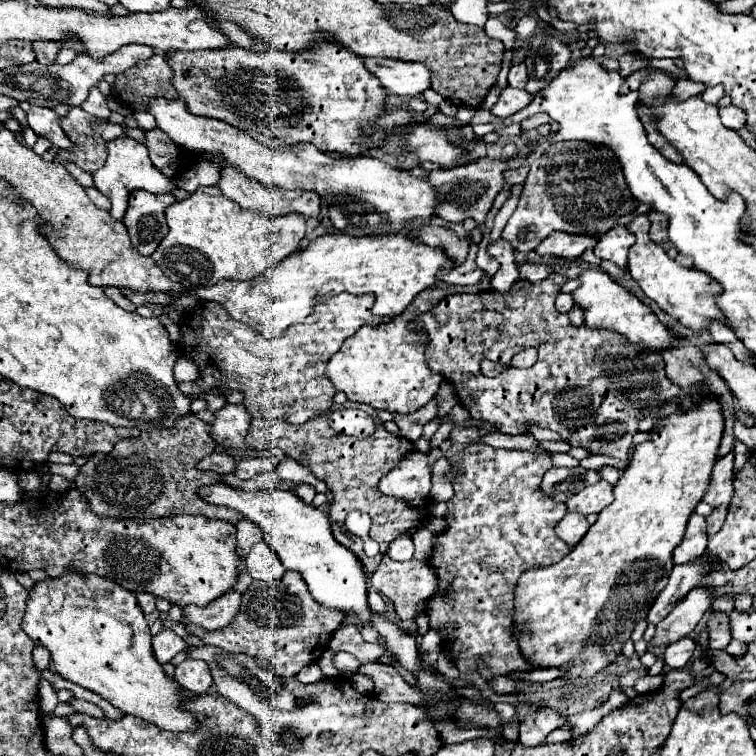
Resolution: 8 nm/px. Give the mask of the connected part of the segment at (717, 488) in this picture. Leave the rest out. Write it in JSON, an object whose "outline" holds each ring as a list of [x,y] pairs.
{"outline":[[[729,452],[727,456],[719,458],[713,466],[711,472],[711,480],[709,480],[709,488],[703,496],[703,502],[711,504],[711,506],[729,506],[731,498],[735,494],[733,488],[733,452]]]}

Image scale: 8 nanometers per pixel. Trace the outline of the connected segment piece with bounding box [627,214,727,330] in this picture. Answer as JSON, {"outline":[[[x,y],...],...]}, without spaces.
{"outline":[[[637,214],[637,216],[633,218],[633,222],[629,222],[627,228],[629,228],[629,230],[635,234],[635,238],[637,238],[635,244],[633,244],[631,250],[629,250],[628,270],[631,272],[633,280],[641,286],[641,290],[643,290],[651,300],[655,300],[657,306],[659,306],[663,312],[667,312],[669,316],[673,316],[675,320],[679,320],[683,326],[687,326],[687,328],[691,328],[691,330],[705,330],[705,326],[707,326],[711,320],[719,320],[719,318],[721,318],[723,322],[727,322],[727,320],[723,318],[723,312],[715,306],[715,300],[713,300],[713,296],[721,292],[721,286],[717,286],[717,282],[715,282],[709,274],[703,274],[701,270],[695,270],[695,268],[685,268],[685,266],[677,264],[675,260],[669,260],[669,256],[665,254],[665,250],[659,248],[655,242],[651,242],[649,236],[647,236],[647,232],[649,232],[649,218],[647,218],[647,214]]]}

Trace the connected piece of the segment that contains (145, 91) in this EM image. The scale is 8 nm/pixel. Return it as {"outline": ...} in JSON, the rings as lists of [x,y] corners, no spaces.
{"outline":[[[153,56],[137,62],[115,80],[115,98],[123,104],[139,104],[147,98],[175,100],[177,92],[171,86],[171,68],[163,56]]]}

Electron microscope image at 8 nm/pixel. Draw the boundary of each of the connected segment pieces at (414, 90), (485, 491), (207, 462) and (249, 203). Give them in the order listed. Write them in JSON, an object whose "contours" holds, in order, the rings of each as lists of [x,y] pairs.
{"contours":[[[[363,58],[363,62],[391,94],[417,96],[431,86],[431,72],[421,62],[399,62],[391,58]]],[[[477,442],[477,444],[469,444],[469,446],[465,448],[465,452],[455,454],[455,456],[451,458],[451,464],[453,464],[453,462],[461,466],[463,474],[453,480],[455,496],[447,502],[447,514],[445,514],[445,516],[449,518],[447,530],[439,534],[439,546],[437,546],[437,548],[433,550],[433,554],[431,554],[431,566],[433,566],[435,572],[437,572],[439,586],[437,586],[437,592],[429,598],[425,612],[427,612],[427,616],[429,616],[429,626],[431,626],[431,628],[443,628],[443,648],[445,648],[447,652],[451,652],[451,654],[449,654],[451,660],[453,660],[461,670],[467,670],[465,666],[469,666],[469,668],[475,666],[475,660],[477,660],[477,658],[483,658],[483,662],[493,670],[493,688],[495,688],[495,692],[499,692],[499,694],[511,694],[511,692],[515,692],[515,686],[517,686],[517,684],[515,684],[515,680],[509,678],[507,674],[509,674],[511,670],[533,670],[533,666],[521,656],[521,650],[519,650],[519,646],[517,646],[517,642],[513,640],[513,634],[511,634],[511,626],[513,626],[513,590],[515,590],[517,578],[521,576],[523,570],[529,570],[529,568],[535,568],[535,566],[555,564],[555,562],[559,562],[561,558],[565,558],[565,556],[571,552],[571,548],[569,548],[567,544],[563,544],[563,540],[559,540],[557,534],[555,534],[555,526],[557,526],[557,522],[565,516],[567,508],[565,508],[565,504],[547,498],[547,496],[541,494],[541,490],[539,490],[539,484],[541,484],[543,474],[553,466],[547,454],[533,454],[533,452],[491,448],[491,446],[483,444],[483,442]]],[[[213,452],[199,462],[199,470],[213,470],[217,474],[227,474],[235,470],[235,458],[227,452]]],[[[225,164],[225,168],[221,170],[221,178],[217,182],[217,188],[231,200],[235,200],[237,204],[241,204],[241,208],[247,210],[259,210],[265,216],[279,216],[279,214],[287,214],[287,212],[299,212],[303,216],[317,216],[321,210],[319,204],[319,194],[313,190],[271,190],[267,186],[263,186],[259,180],[247,178],[247,174],[243,174],[237,166]]]]}

